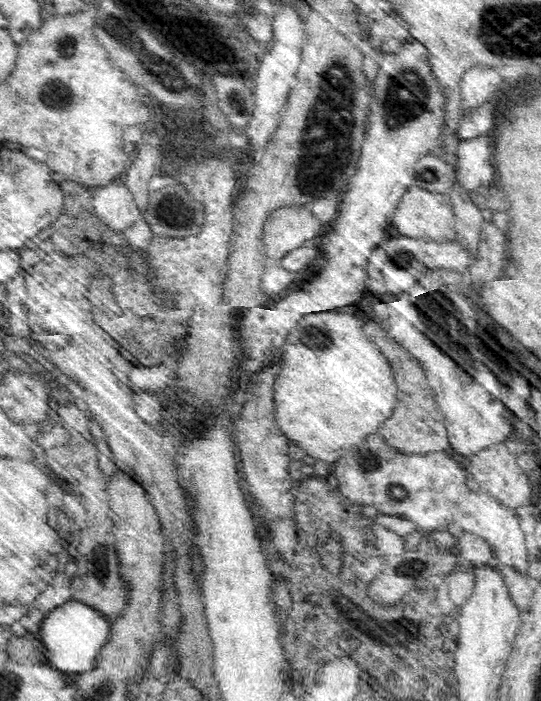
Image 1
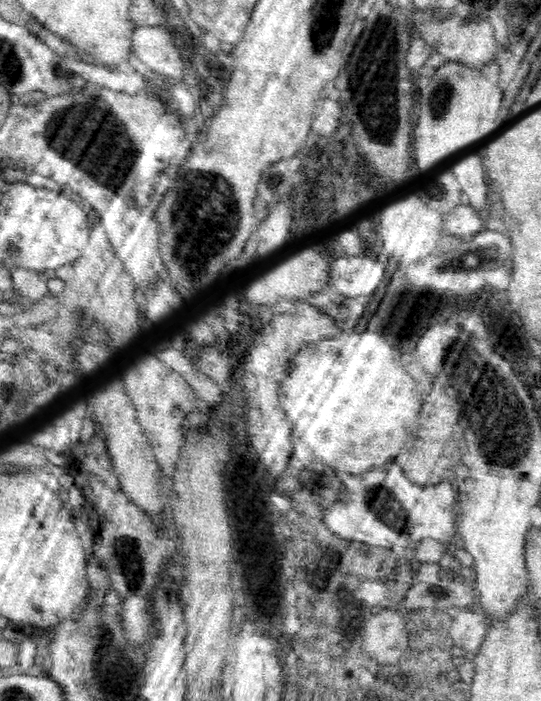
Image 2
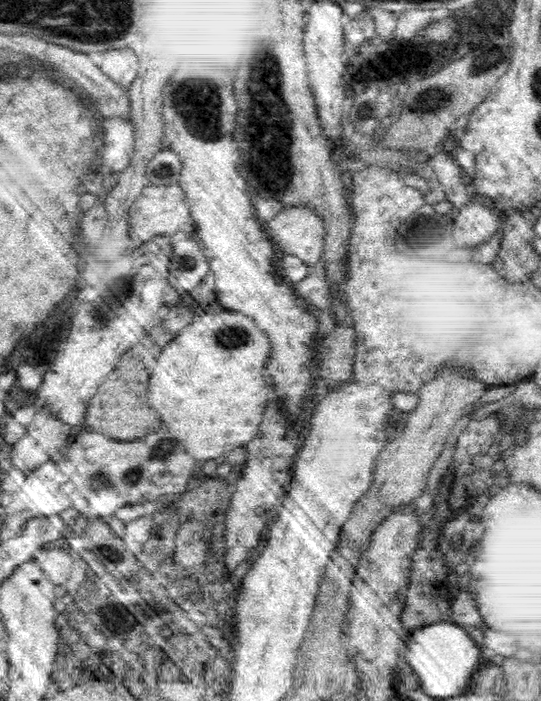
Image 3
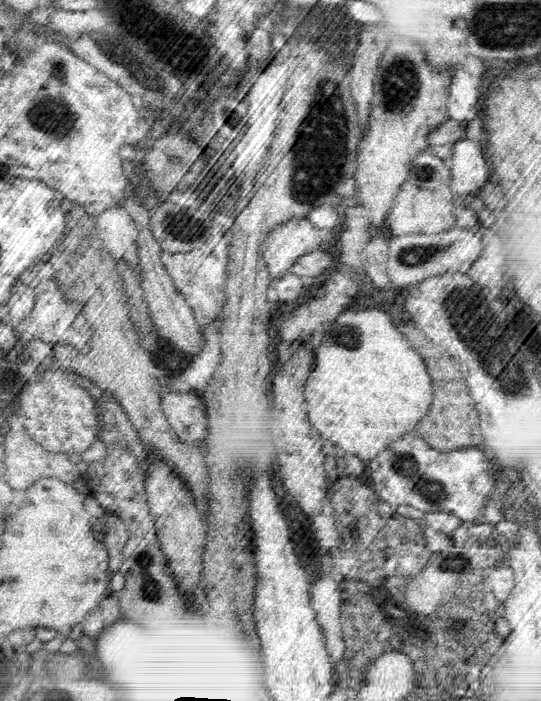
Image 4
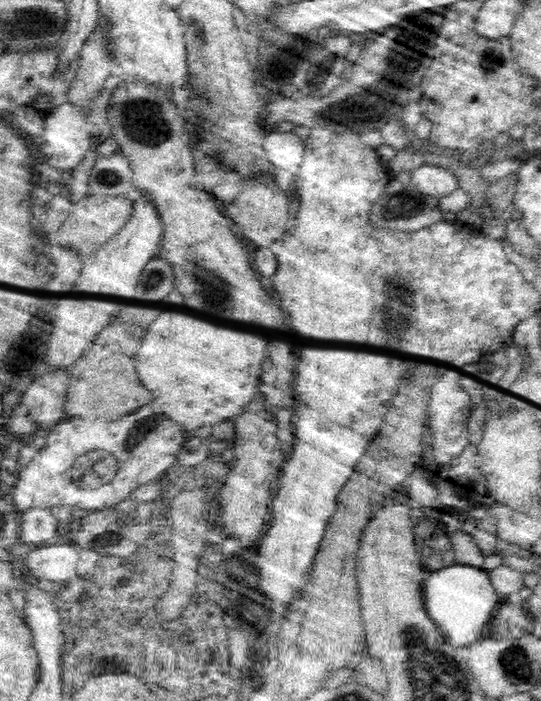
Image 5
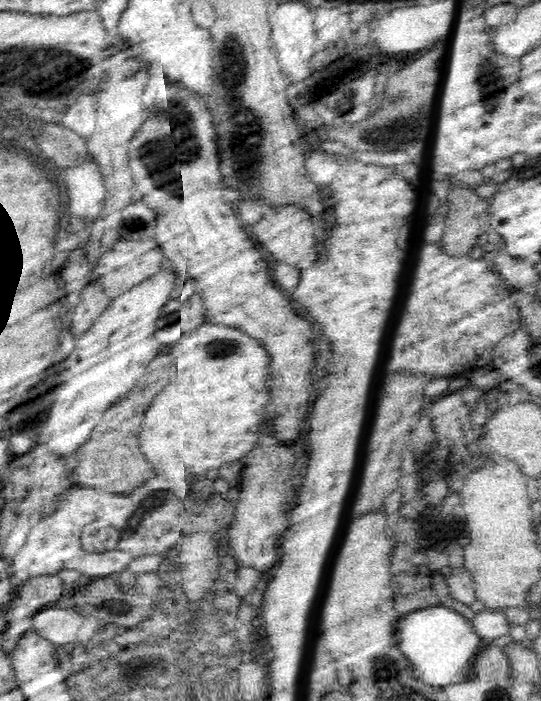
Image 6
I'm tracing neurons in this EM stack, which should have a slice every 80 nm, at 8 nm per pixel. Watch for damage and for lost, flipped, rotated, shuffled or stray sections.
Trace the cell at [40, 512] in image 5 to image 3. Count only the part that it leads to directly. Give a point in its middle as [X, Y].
[14, 552]

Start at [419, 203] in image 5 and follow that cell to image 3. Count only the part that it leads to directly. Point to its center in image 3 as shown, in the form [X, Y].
[425, 235]

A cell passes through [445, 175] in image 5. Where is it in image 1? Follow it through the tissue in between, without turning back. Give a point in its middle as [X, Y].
[113, 203]

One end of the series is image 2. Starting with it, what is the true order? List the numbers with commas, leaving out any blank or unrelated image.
2, 4, 1, 3, 6, 5

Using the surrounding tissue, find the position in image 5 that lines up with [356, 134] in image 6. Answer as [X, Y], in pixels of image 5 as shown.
[323, 114]

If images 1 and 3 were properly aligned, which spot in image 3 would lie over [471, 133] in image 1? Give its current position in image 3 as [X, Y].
[127, 121]

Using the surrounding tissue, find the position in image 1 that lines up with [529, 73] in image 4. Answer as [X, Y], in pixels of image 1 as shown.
[538, 78]

